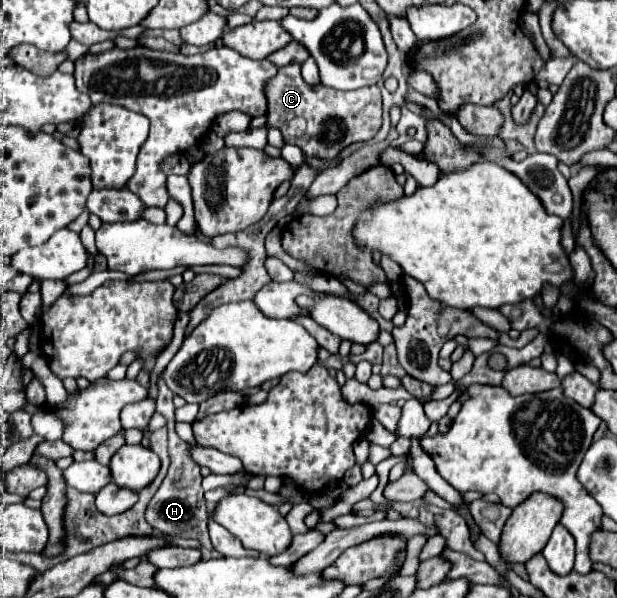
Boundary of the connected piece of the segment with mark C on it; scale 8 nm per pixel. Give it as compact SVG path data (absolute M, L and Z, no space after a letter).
M289 63L279 67L277 75L267 81L267 127L275 127L283 133L285 143L297 145L307 157L335 159L345 147L357 141L369 141L377 135L381 127L381 91L377 85L355 89L355 91L335 91L323 85L307 85L301 77L301 65Z

